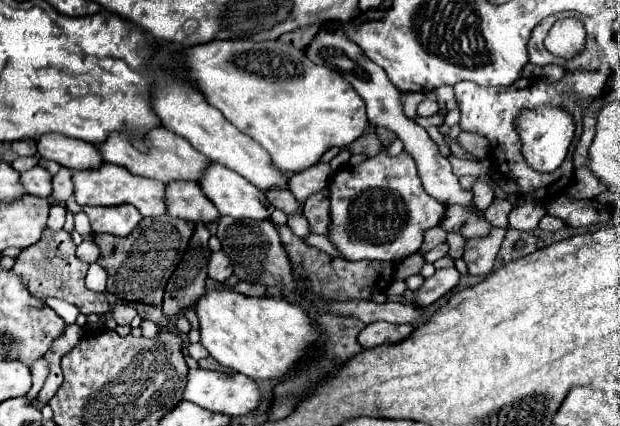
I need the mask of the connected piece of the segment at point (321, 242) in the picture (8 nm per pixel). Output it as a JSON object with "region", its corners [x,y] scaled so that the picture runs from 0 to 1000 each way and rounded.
{"region":[[[500,549],[497,559],[490,559],[490,568],[497,568],[497,573],[503,573],[506,582],[513,582],[513,587],[523,587],[523,592],[529,592],[532,601],[548,601],[548,592],[542,592],[542,582],[539,582],[539,573],[526,559],[526,554],[513,554],[513,549]]]}

